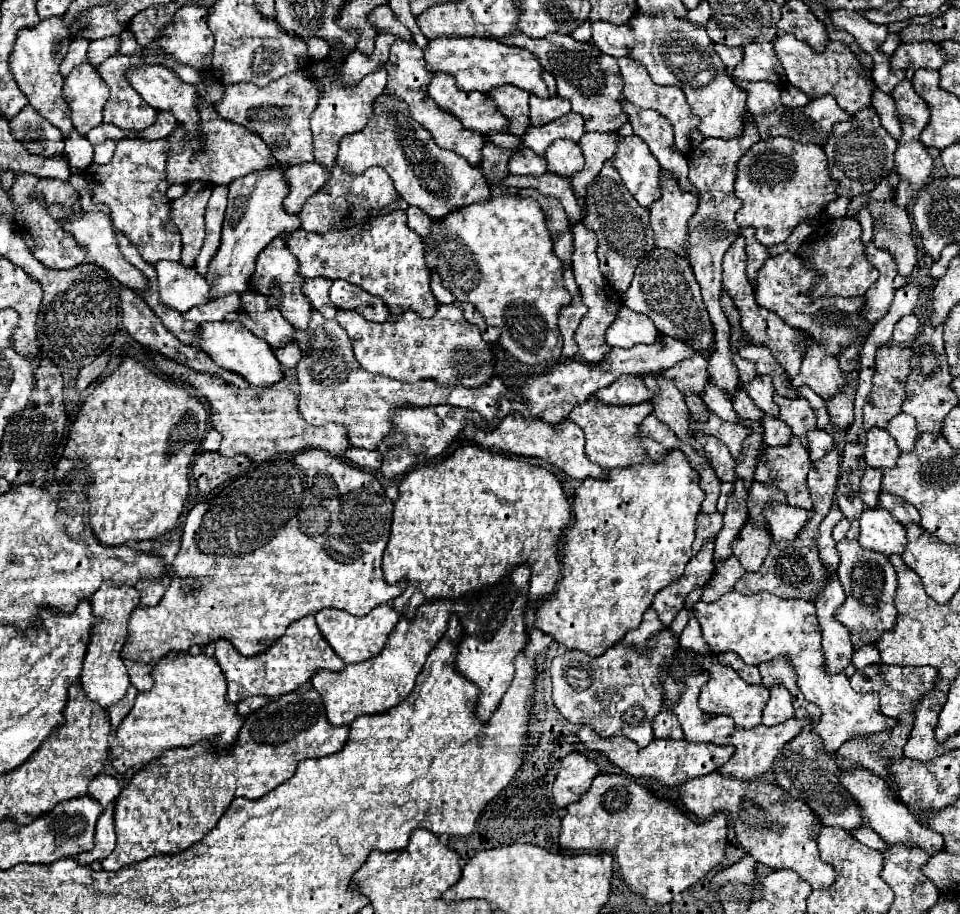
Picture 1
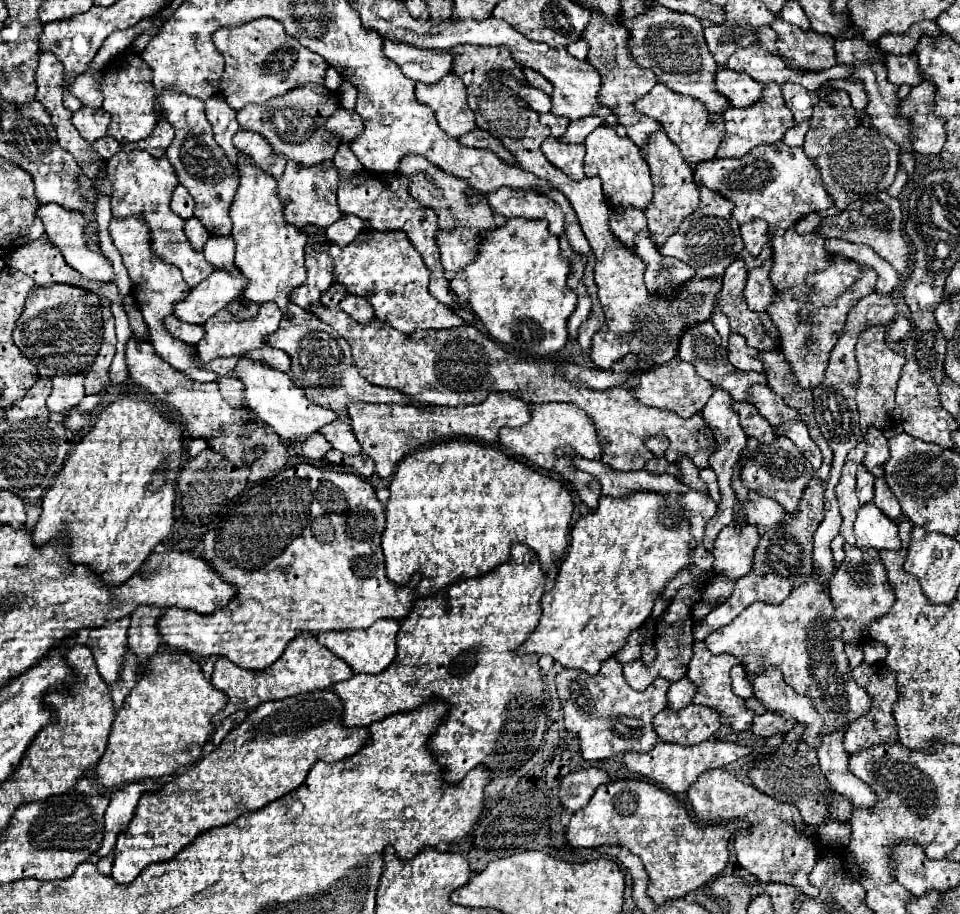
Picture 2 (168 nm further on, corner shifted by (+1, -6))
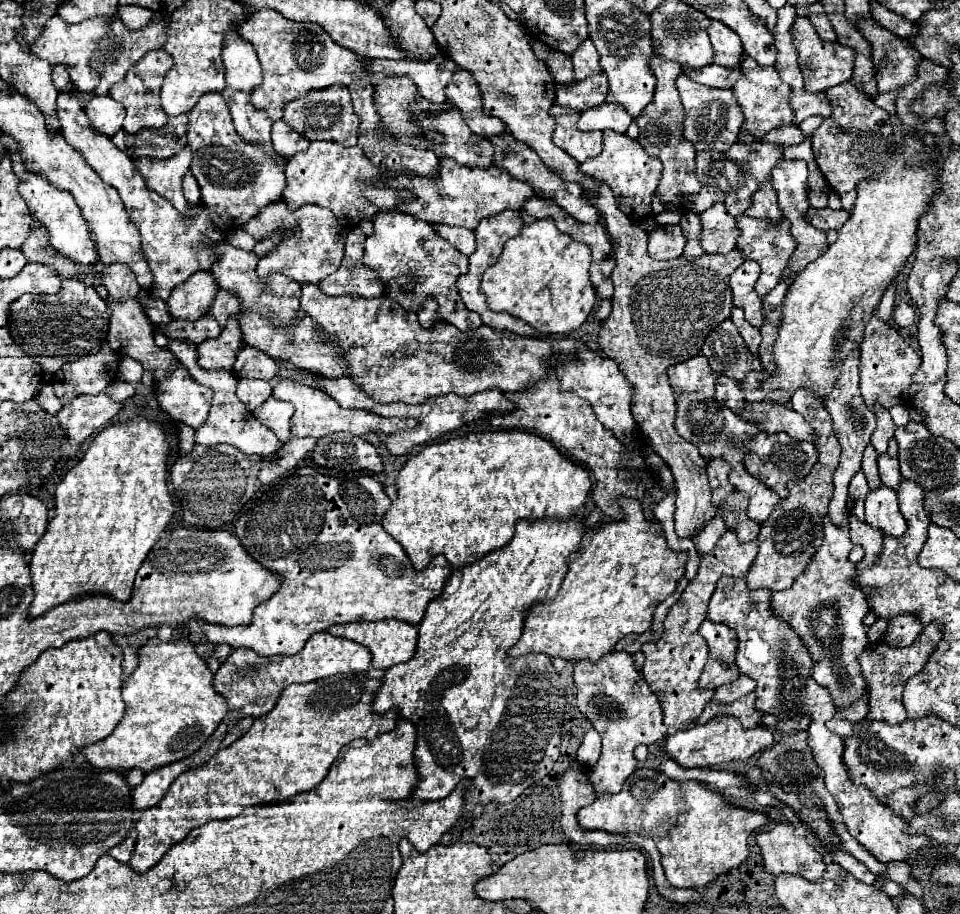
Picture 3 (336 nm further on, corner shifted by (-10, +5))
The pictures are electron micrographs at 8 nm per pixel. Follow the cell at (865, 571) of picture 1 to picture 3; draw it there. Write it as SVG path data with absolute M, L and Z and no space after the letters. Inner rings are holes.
M850 515L850 539L854 545L860 545L866 551L862 563L856 565L858 573L878 559L878 553L882 549L882 537L884 535L878 529L872 529L866 521L858 519L856 515Z

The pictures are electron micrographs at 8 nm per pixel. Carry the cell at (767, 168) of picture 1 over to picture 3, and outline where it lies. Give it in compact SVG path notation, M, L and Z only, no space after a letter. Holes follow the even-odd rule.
M762 141L750 145L734 143L726 153L696 151L696 177L702 183L702 189L696 195L688 197L688 211L702 213L714 203L722 201L732 217L742 215L748 209L748 205L752 205L752 193L760 189L764 181L770 181L772 165L776 165L776 161L782 159L782 151L784 149Z

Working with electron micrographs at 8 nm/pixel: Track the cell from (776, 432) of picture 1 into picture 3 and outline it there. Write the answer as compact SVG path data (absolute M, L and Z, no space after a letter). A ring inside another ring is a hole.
M718 377L716 381L716 395L714 395L716 401L724 403L726 407L730 407L736 415L738 411L744 407L744 393L740 393L740 385L730 379L730 377Z

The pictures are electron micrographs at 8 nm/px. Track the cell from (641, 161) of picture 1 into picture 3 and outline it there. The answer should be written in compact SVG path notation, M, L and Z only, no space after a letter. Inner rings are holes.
M604 133L604 151L594 157L588 159L584 163L580 163L580 173L582 175L590 175L594 181L602 181L606 183L614 197L616 197L616 205L618 209L632 221L642 221L644 217L648 217L650 211L650 203L652 203L652 193L660 183L660 175L662 175L662 163L656 157L650 157L638 141L630 139L628 135L620 135L620 133Z

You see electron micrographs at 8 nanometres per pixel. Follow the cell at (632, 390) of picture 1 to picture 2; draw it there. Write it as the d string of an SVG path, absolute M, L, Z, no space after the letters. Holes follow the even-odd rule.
M673 360L673 362L667 362L663 366L657 366L657 368L651 368L647 372L641 372L639 386L631 388L631 394L633 394L633 398L637 398L645 406L673 410L681 418L689 418L689 416L693 416L693 414L703 410L703 406L707 404L709 396L713 394L713 384L709 384L707 380L697 376L693 364L683 362L683 360L679 360L679 362Z

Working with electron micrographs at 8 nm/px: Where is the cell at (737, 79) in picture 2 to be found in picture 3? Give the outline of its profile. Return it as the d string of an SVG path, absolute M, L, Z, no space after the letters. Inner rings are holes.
M706 65L702 69L684 69L686 77L692 77L692 81L718 87L718 89L730 89L740 79L740 69L736 73L728 73L728 69L720 69L720 65Z

